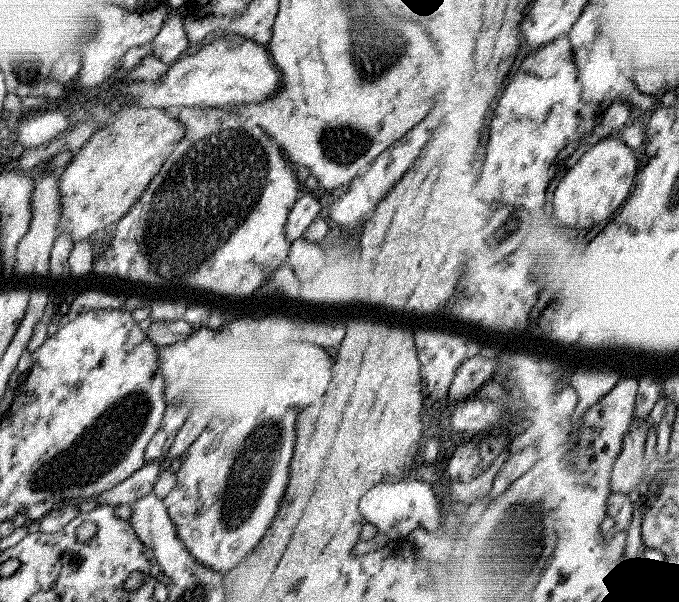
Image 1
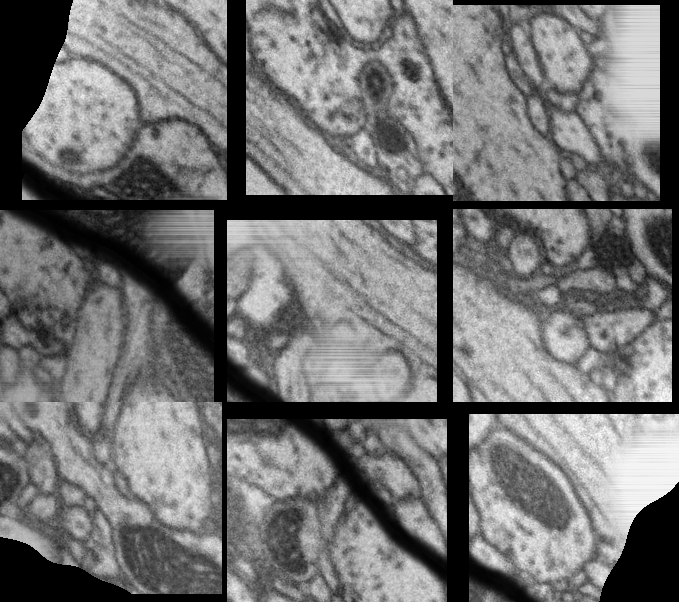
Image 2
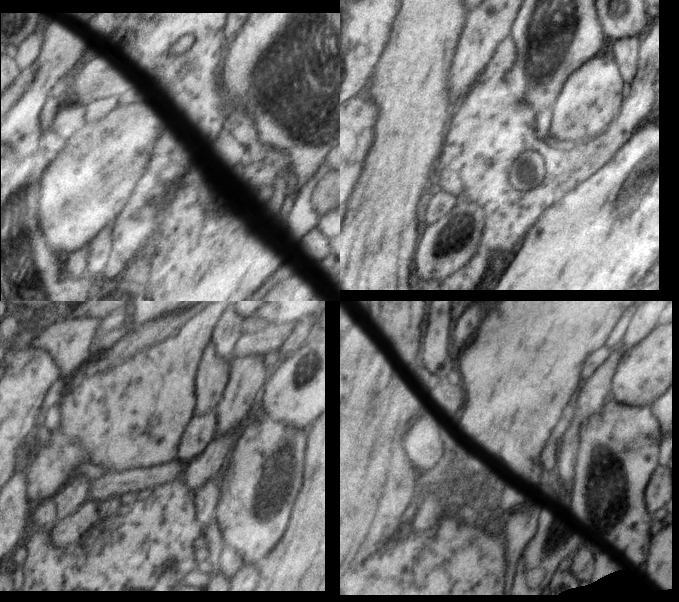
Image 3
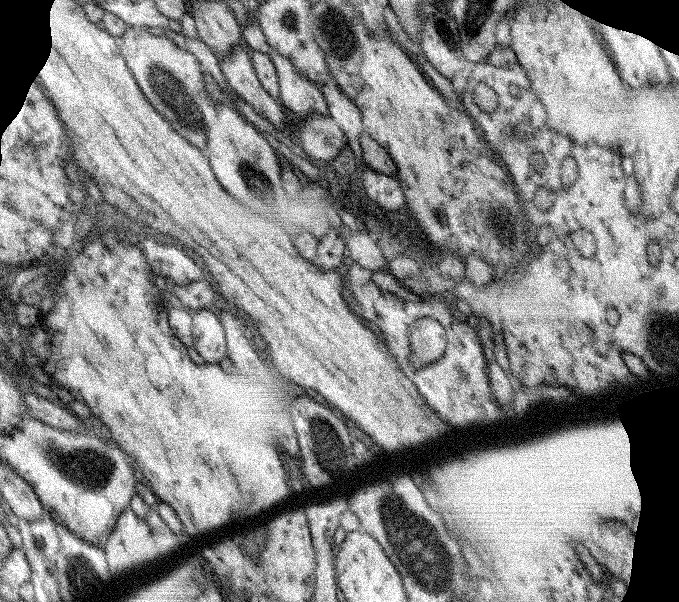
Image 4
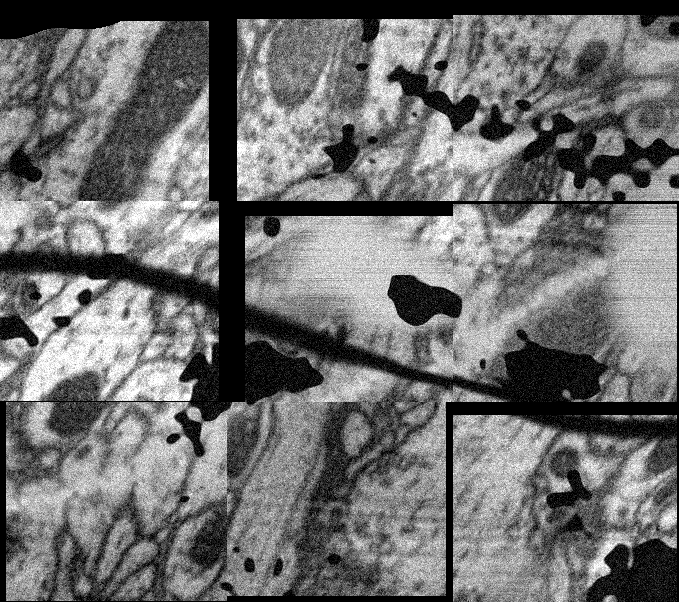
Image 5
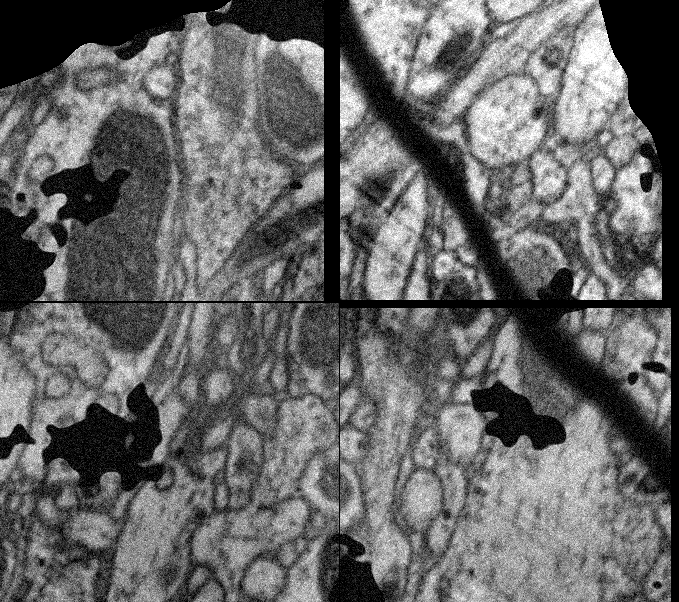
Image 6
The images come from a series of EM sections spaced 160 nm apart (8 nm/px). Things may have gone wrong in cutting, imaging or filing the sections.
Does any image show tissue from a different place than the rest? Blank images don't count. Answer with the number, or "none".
none

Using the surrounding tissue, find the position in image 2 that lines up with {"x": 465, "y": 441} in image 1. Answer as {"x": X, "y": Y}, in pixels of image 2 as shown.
{"x": 551, "y": 242}

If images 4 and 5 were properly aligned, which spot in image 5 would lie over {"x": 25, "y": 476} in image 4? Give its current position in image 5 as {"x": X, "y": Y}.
{"x": 611, "y": 527}

